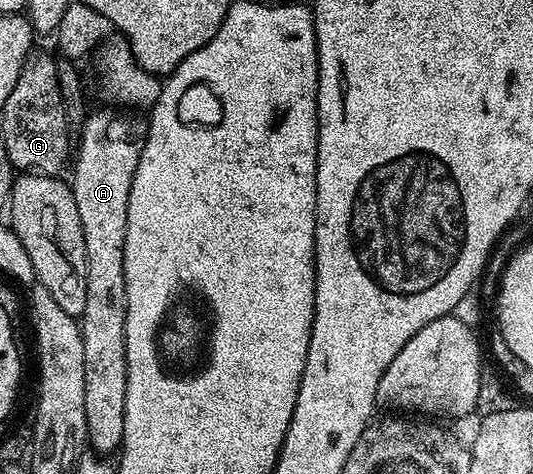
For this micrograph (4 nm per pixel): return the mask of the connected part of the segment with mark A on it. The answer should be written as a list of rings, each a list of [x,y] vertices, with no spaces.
[[[115,109],[119,111],[93,111],[90,110],[86,114],[84,123],[80,124],[79,131],[81,131],[81,144],[76,144],[75,158],[71,163],[71,171],[73,167],[73,179],[71,178],[71,186],[73,188],[73,196],[75,197],[75,205],[79,209],[79,221],[83,225],[83,245],[87,249],[87,305],[83,305],[83,313],[79,316],[79,322],[81,325],[81,336],[83,337],[83,361],[85,362],[85,396],[83,397],[83,405],[85,406],[85,412],[87,413],[87,443],[94,452],[100,453],[102,456],[109,457],[113,451],[116,452],[121,445],[121,438],[123,437],[123,401],[127,397],[127,353],[125,352],[125,282],[123,281],[123,241],[125,240],[125,234],[127,233],[127,201],[131,197],[131,181],[135,177],[135,169],[139,169],[139,157],[143,153],[143,145],[145,144],[145,132],[147,130],[146,124],[141,123],[137,119],[132,119],[129,115],[124,115],[124,110]]]

